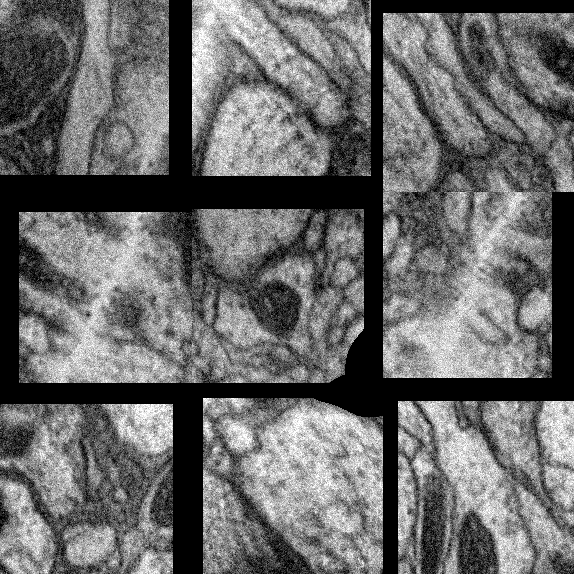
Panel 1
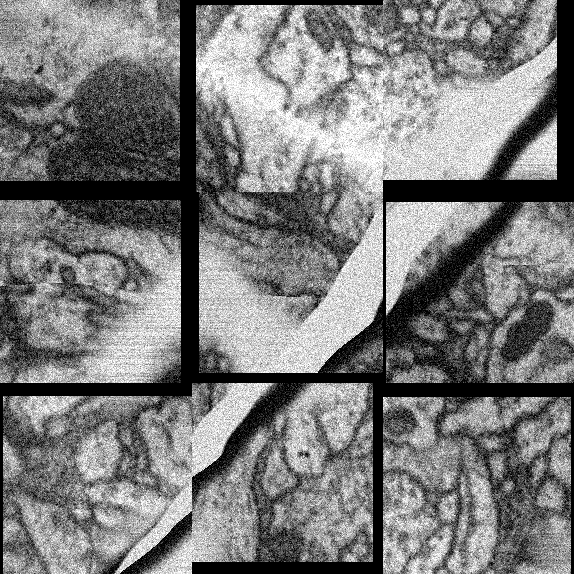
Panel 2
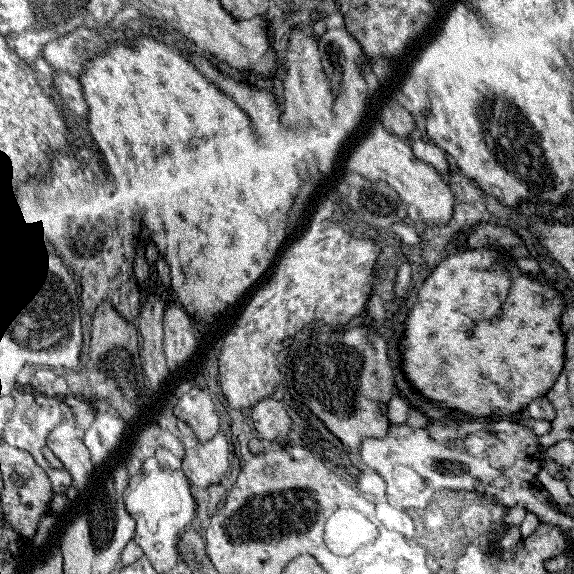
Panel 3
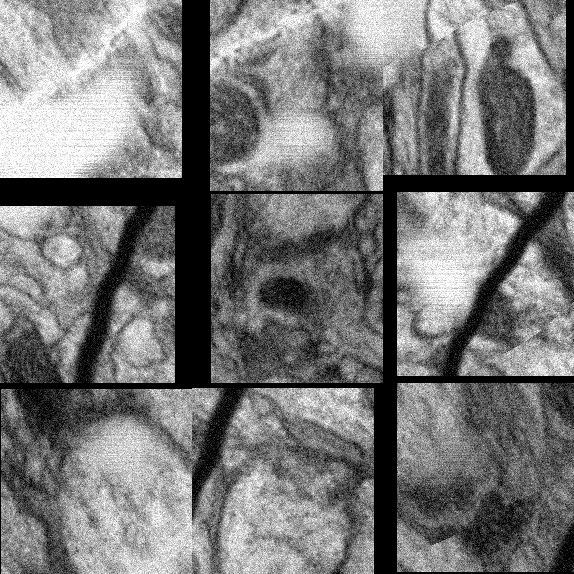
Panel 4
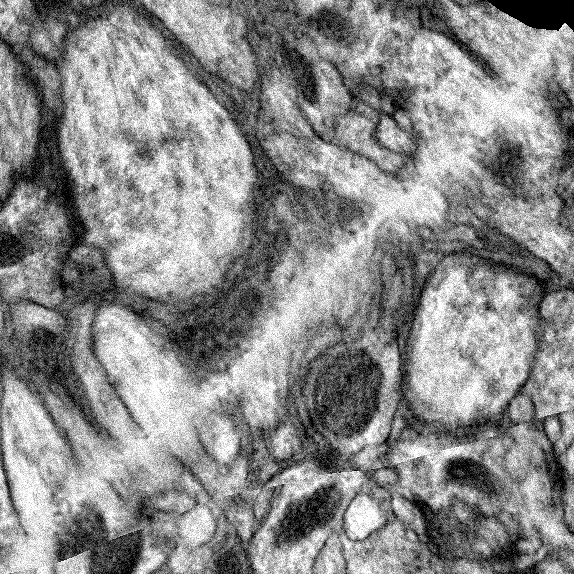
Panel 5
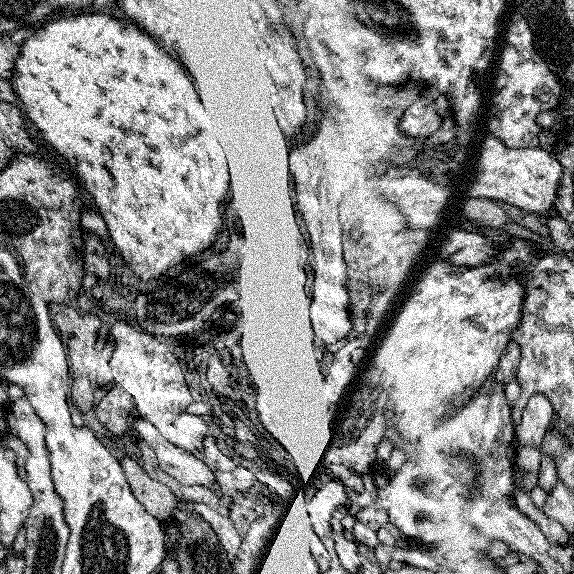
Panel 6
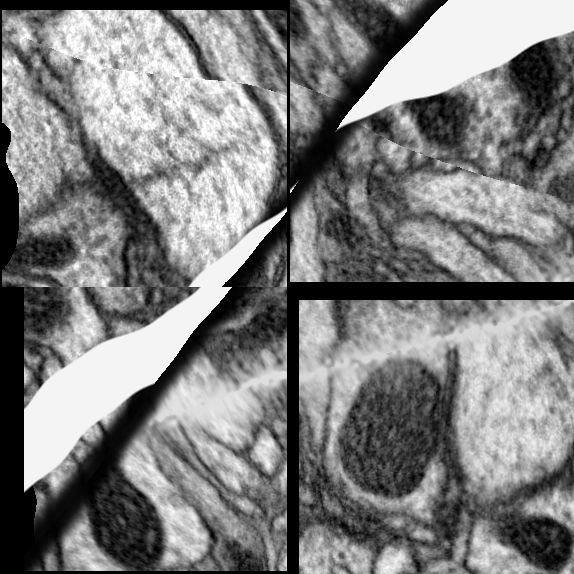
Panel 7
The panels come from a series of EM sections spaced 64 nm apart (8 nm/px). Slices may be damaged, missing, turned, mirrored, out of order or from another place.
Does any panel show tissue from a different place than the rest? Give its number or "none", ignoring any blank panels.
2

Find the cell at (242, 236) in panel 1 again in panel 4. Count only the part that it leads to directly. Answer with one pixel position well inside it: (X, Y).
(282, 537)

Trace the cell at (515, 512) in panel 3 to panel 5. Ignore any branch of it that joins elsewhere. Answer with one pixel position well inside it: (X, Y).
(524, 546)

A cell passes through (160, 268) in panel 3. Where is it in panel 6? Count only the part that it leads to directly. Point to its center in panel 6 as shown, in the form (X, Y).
(93, 222)

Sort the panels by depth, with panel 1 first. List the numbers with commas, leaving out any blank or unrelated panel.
1, 7, 6, 4, 5, 3

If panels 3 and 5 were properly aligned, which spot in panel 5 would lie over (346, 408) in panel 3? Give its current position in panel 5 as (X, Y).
(359, 421)

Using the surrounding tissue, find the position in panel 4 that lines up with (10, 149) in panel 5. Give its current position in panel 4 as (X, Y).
(18, 554)

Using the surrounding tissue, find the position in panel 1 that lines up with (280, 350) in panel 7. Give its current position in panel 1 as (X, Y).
(59, 139)

